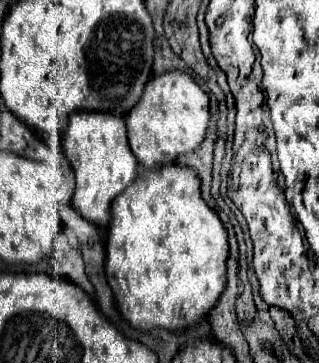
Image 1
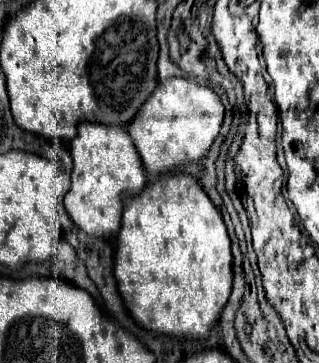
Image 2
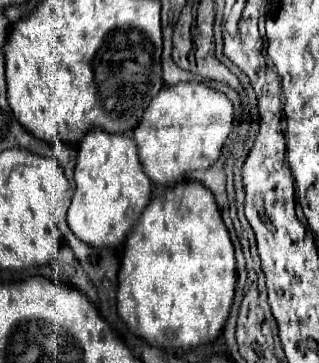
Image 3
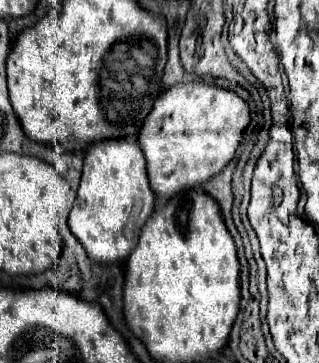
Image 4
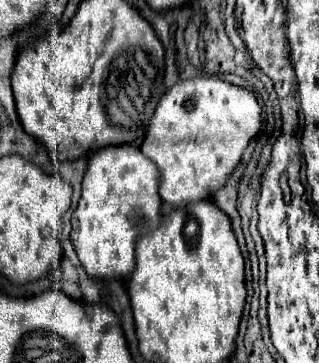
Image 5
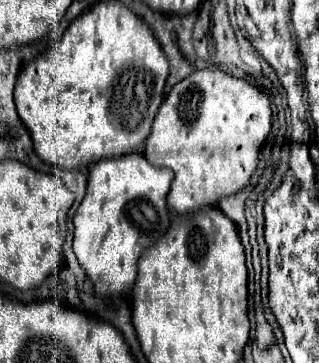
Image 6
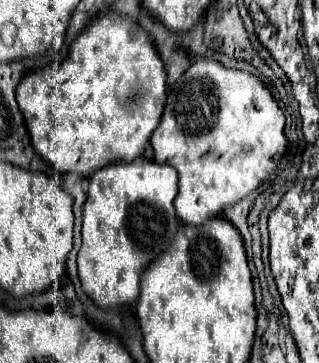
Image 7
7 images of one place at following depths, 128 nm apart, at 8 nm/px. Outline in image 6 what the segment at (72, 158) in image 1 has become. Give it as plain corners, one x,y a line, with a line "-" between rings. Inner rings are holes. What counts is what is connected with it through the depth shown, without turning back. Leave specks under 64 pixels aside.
140,152
102,158
90,166
88,188
82,204
74,214
74,254
78,256
80,266
90,278
96,294
124,294
132,288
136,280
136,262
144,248
152,246
154,240
164,236
168,230
168,208
166,194
172,184
172,170
156,168

